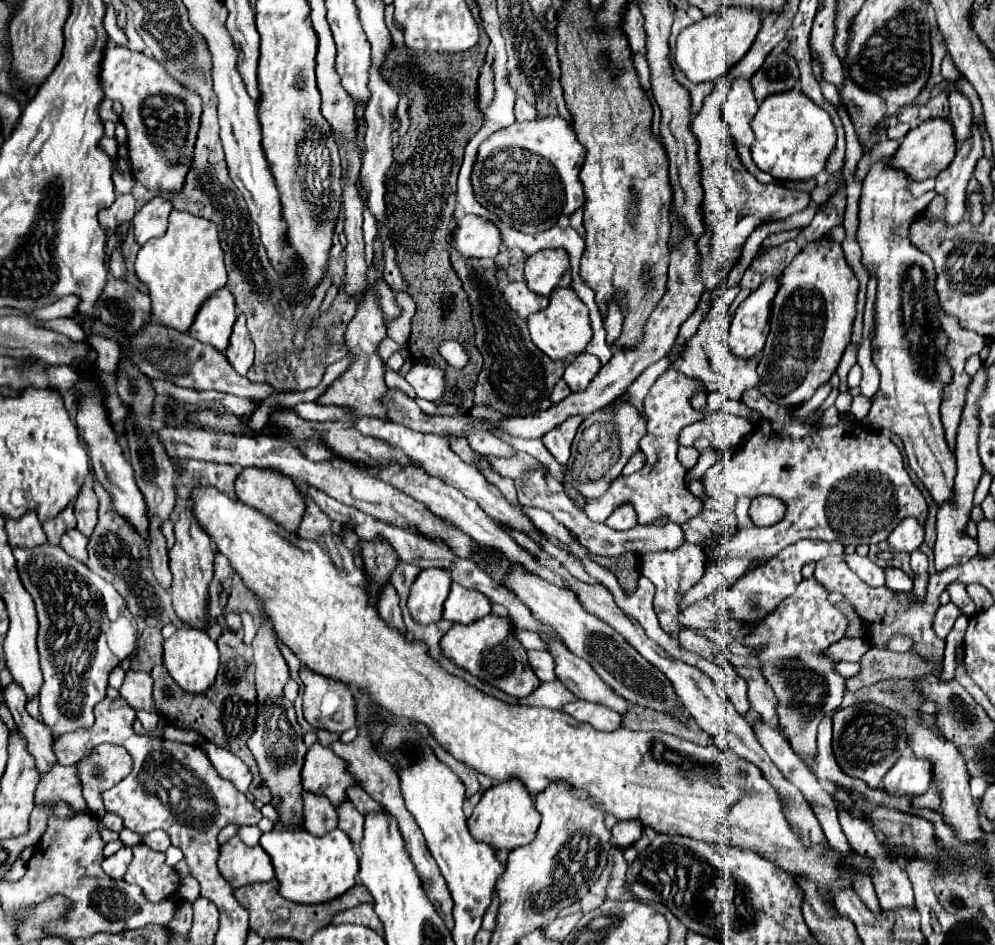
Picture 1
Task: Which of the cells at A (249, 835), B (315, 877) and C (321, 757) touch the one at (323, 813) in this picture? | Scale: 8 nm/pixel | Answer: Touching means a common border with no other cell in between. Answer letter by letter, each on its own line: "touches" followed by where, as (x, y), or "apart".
A: apart
B: touches (317, 835)
C: touches (322, 795)

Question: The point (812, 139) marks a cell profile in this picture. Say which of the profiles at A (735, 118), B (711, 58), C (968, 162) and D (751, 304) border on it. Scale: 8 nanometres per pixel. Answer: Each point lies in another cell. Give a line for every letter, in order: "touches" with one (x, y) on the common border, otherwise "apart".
A: touches (752, 128)
B: apart
C: apart
D: apart

